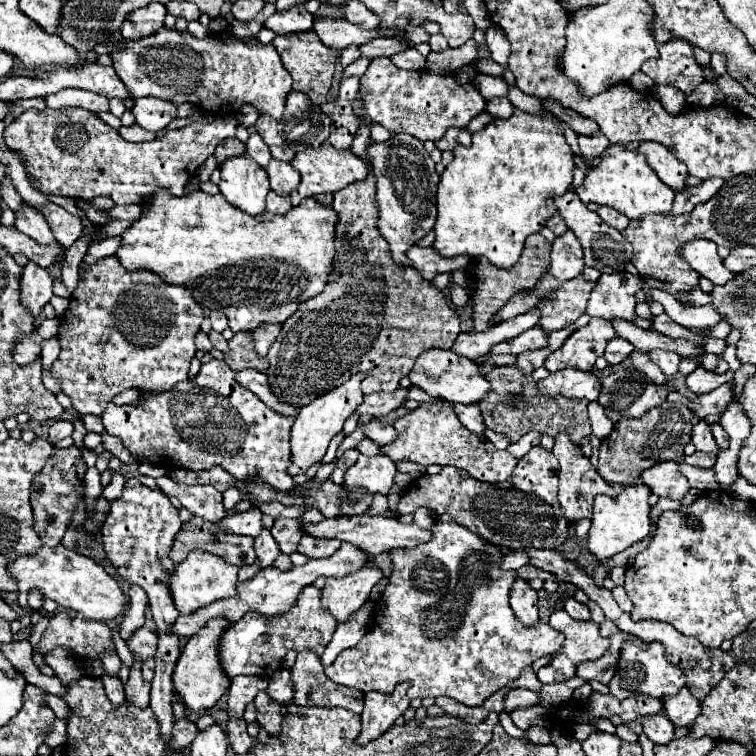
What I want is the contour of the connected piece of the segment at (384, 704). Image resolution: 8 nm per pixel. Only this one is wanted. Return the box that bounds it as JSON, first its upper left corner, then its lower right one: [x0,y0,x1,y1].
[355,683,411,745]

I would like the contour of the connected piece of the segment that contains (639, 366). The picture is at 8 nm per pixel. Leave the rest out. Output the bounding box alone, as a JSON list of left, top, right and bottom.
[627,349,667,384]

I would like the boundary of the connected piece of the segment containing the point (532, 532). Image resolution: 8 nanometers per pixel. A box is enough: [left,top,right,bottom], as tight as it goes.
[395,445,569,549]

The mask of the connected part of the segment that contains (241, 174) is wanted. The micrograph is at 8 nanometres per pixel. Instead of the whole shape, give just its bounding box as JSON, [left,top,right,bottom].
[219,155,269,217]

